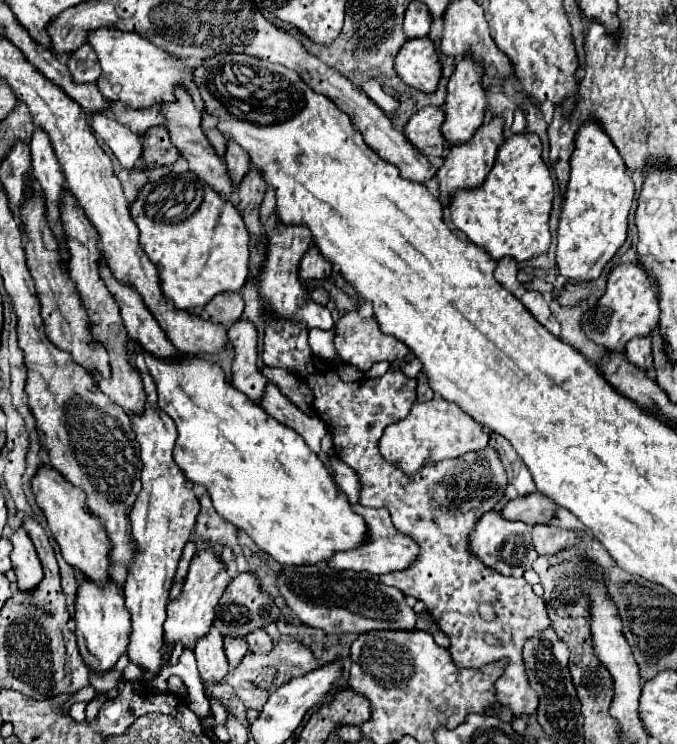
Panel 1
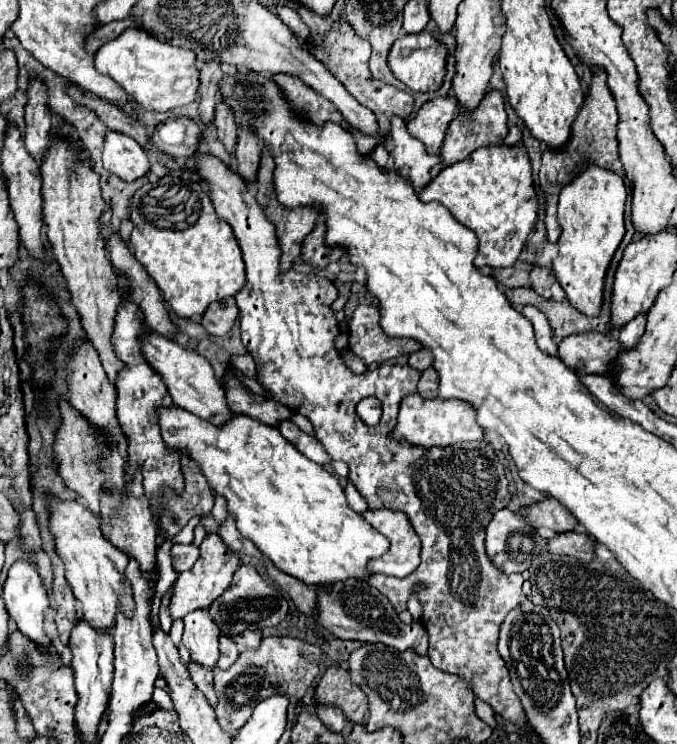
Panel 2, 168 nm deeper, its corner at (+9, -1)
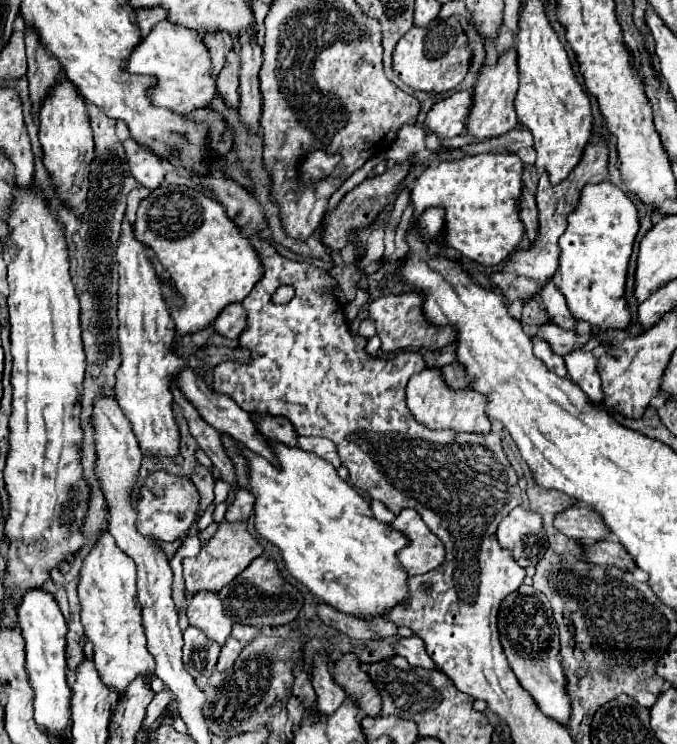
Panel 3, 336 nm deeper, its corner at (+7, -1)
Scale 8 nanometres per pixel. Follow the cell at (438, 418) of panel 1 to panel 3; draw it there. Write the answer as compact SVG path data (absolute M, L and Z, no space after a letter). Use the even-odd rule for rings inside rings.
M426 368L412 376L406 388L406 402L414 420L430 430L454 430L454 432L490 432L490 420L484 414L486 396L474 390L446 390L446 384L438 378L438 368Z

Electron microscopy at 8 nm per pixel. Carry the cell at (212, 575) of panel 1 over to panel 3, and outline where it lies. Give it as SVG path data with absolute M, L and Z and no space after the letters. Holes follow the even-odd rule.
M220 522L216 534L210 542L200 550L194 558L184 558L184 578L186 578L186 592L194 596L198 592L220 592L226 584L230 584L256 556L262 554L262 546L248 534L246 522Z

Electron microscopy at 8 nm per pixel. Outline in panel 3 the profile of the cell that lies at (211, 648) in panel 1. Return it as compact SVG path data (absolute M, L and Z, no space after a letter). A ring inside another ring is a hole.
M214 592L194 594L190 598L190 606L186 610L190 626L202 630L210 640L218 642L220 646L226 642L232 630L230 618L222 614L222 602Z

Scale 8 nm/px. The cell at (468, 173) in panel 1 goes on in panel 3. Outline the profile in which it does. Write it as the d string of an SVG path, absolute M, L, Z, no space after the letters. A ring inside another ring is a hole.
M514 50L506 52L498 58L494 66L484 66L478 74L478 80L472 90L472 108L466 116L466 134L474 136L478 142L494 136L502 136L518 126L516 110L514 110L514 96L518 90L518 68L516 68L516 54Z

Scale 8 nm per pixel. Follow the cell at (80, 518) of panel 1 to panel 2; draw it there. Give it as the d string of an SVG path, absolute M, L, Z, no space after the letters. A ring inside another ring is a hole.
M52 500L50 510L52 510L50 532L56 538L56 552L62 558L64 566L66 566L66 580L68 580L74 596L82 602L84 620L94 630L110 632L112 626L116 624L116 614L118 612L132 614L132 588L128 586L128 578L124 576L124 568L128 566L128 556L126 554L120 554L120 550L116 550L106 538L102 538L98 518L88 508L84 508L82 504L78 504L78 502L58 502L58 500Z

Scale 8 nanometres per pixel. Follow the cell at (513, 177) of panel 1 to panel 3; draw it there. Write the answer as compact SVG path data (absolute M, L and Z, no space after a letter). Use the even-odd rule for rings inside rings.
M510 152L444 160L438 166L428 166L416 178L412 186L414 214L428 206L446 208L444 244L484 266L496 266L518 248L524 236L524 224L518 216L522 174L524 162Z

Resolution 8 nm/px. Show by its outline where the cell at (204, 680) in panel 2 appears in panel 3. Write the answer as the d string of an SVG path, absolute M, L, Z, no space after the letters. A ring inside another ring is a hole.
M188 626L184 632L184 664L192 676L198 680L206 680L218 660L220 646L214 646L202 632Z

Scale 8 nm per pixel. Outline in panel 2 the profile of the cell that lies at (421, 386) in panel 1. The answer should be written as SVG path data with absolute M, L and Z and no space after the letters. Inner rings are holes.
M432 368L424 370L422 378L418 382L418 392L424 398L436 398L436 388L438 388L438 374L436 374L436 370L432 370Z

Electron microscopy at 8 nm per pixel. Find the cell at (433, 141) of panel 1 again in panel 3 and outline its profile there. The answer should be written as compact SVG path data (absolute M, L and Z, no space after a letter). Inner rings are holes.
M462 90L448 98L436 100L426 114L426 130L440 140L454 138L464 132L464 118L470 112L470 92Z

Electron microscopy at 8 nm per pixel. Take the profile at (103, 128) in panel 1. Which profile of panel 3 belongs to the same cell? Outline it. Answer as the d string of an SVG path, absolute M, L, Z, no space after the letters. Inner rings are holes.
M128 138L124 142L124 152L126 152L126 162L132 172L132 176L144 186L144 188L158 188L164 180L166 168L162 166L160 158L154 152L146 152L136 140Z

